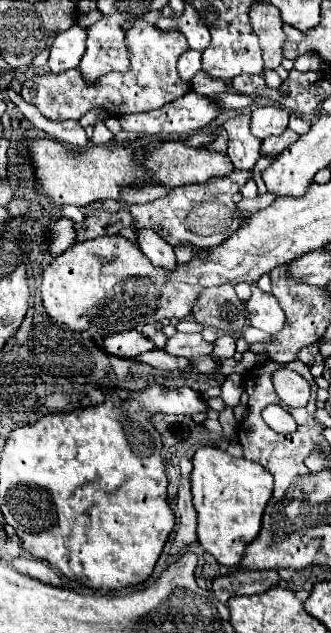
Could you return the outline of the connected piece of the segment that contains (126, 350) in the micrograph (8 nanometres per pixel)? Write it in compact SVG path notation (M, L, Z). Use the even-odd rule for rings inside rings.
M126 330L126 332L104 336L102 350L118 358L136 358L144 352L156 350L156 344L148 336L144 336L140 330Z

